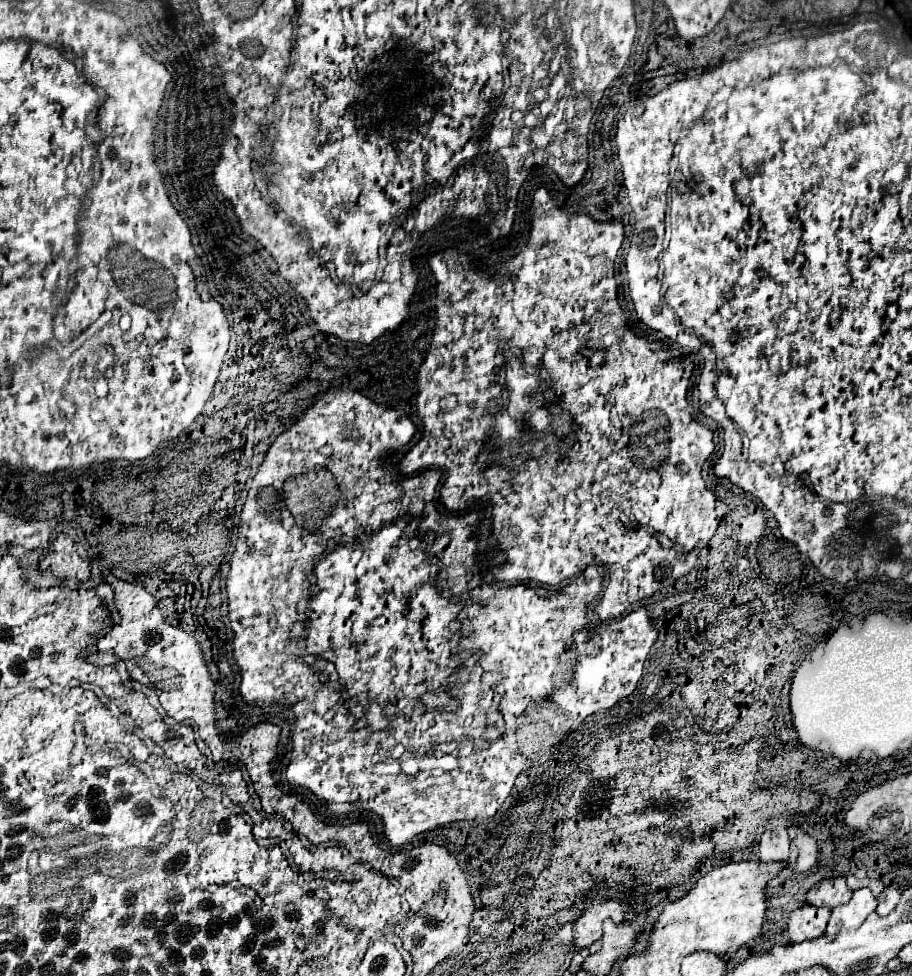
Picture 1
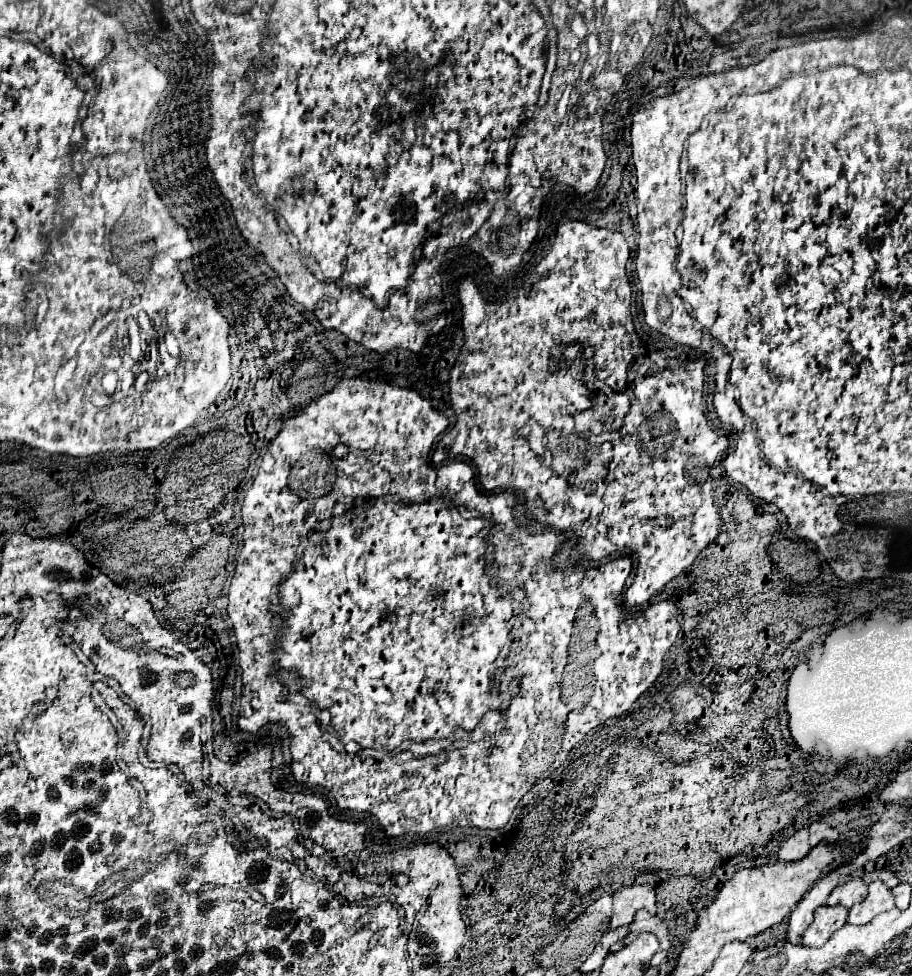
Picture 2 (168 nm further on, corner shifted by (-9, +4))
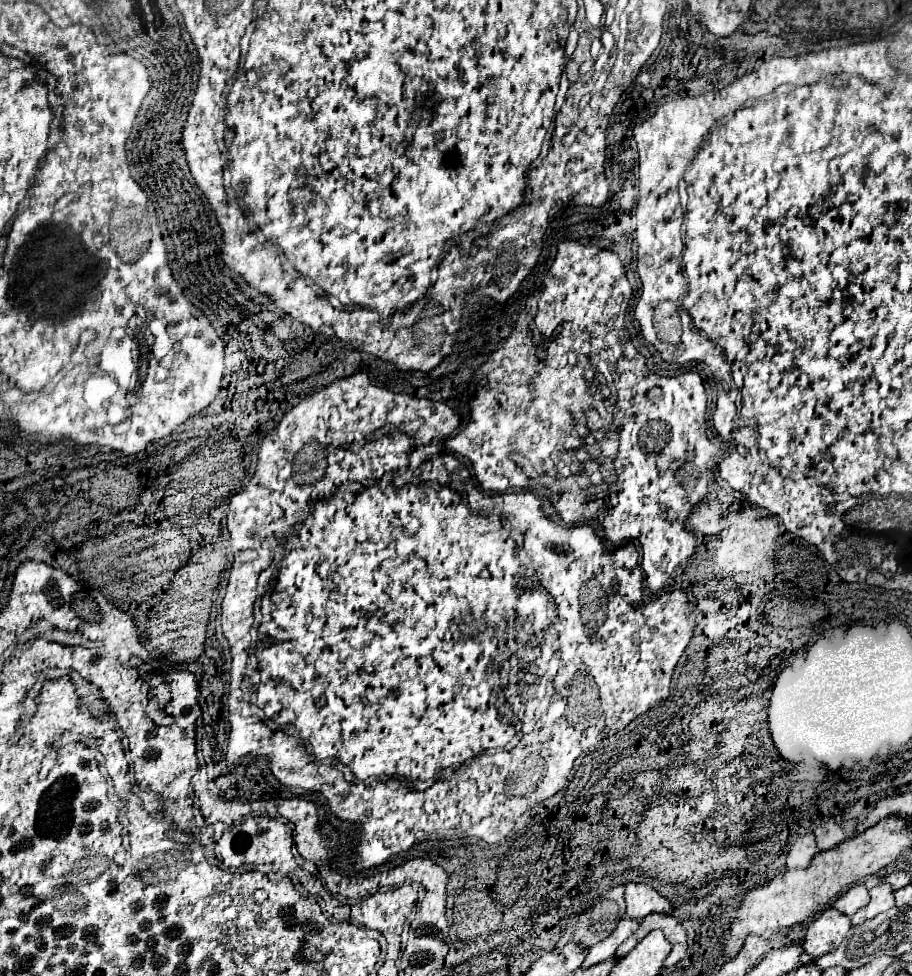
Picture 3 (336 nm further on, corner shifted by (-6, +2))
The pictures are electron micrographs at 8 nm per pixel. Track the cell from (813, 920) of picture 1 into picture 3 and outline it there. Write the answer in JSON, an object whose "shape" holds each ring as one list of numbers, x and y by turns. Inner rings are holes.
{"shape":[[828,908,820,912,808,926,808,932,804,936,804,952,810,958,818,958,820,954,836,950,850,928,852,928,850,918,840,914,838,910]]}

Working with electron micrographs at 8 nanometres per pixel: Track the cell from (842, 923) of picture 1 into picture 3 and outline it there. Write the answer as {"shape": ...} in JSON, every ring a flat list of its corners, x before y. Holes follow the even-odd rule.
{"shape":[[890,884,874,886,870,890,870,896,872,896,872,900,852,916,852,924,854,926,856,924,864,924,866,920,872,920,874,916,878,916,878,914,894,908,894,890,892,890]]}

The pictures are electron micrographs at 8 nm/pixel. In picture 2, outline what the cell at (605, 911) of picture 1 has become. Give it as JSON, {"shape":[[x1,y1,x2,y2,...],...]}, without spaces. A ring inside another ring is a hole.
{"shape":[[633,884,633,886,623,886,613,894,613,914,609,928,615,930,619,926,629,926,633,920,633,914,637,910,645,908,649,914,657,912,655,906,655,892,653,886,649,884]]}

